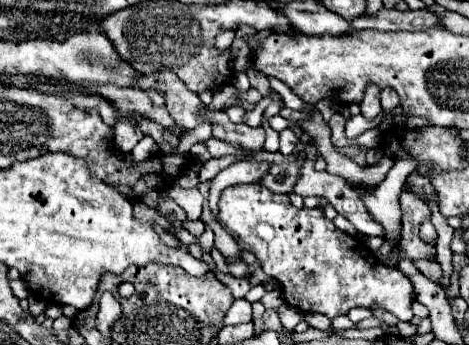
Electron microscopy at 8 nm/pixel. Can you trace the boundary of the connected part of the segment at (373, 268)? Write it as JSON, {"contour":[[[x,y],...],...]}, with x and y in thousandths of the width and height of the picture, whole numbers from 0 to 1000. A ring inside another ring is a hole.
{"contour":[[[535,530],[535,536],[493,536],[475,548],[467,577],[467,646],[480,670],[488,670],[514,722],[535,728],[548,757],[557,762],[561,786],[574,803],[586,803],[603,820],[603,861],[616,884],[633,890],[646,907],[684,907],[701,925],[719,913],[740,913],[753,890],[817,890],[821,901],[838,907],[855,930],[872,930],[881,919],[876,907],[876,872],[881,872],[881,826],[876,814],[846,780],[825,774],[808,762],[808,751],[787,733],[774,704],[723,670],[710,641],[701,641],[684,606],[629,606],[616,583],[616,565],[595,565],[574,554],[561,536]],[[667,791],[672,809],[655,814],[655,797]]]}

